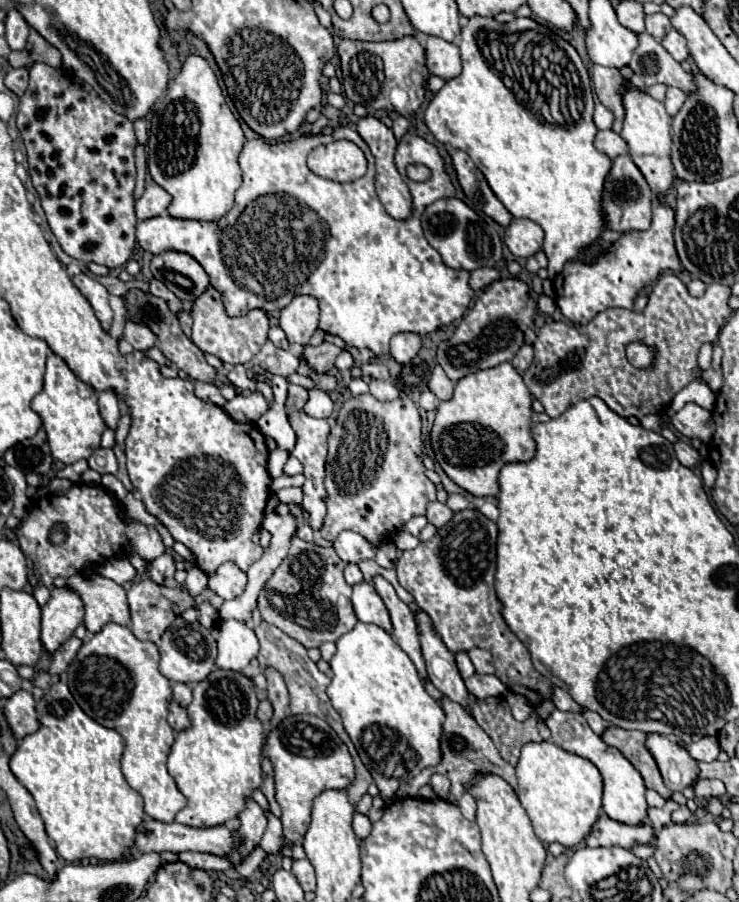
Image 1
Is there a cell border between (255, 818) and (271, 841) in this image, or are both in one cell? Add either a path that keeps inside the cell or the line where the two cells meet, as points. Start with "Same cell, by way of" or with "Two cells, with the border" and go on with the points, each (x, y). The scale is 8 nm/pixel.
Two cells, with the border (259, 846), (260, 840), (262, 839), (262, 836), (264, 835), (264, 832), (267, 828), (267, 816), (265, 811)

